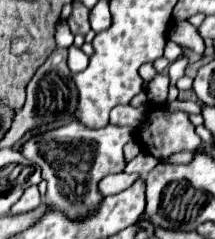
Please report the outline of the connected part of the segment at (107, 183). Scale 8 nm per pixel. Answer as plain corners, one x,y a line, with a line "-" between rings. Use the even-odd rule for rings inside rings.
118,172
118,174
108,174
106,178
100,180
98,184
98,192
102,196
110,196
116,192
126,190
128,186
132,186
132,182
138,178
138,174
126,174
126,172

